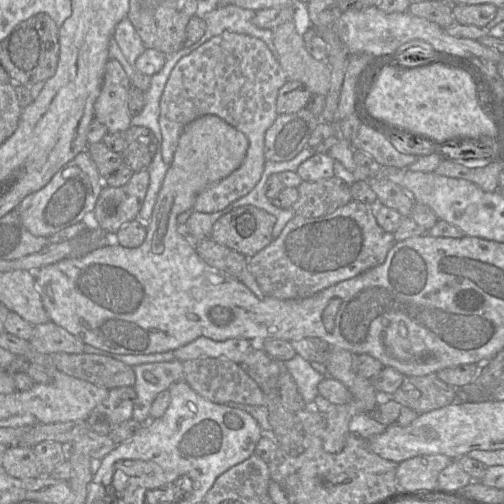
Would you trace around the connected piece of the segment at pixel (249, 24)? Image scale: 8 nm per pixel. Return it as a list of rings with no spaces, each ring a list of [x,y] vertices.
[[[233,4],[219,5],[217,8],[203,15],[207,29],[203,37],[191,47],[197,44],[200,47],[212,37],[220,35],[224,31],[230,31],[262,40],[278,60],[278,51],[273,41],[273,30],[255,26],[253,24],[255,14],[255,10],[241,8]]]

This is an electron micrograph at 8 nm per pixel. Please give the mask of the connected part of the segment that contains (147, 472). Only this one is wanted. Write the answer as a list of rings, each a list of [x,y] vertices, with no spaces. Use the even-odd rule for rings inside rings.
[[[122,460],[116,463],[115,468],[116,471],[119,470],[129,477],[141,480],[147,492],[147,503],[151,490],[171,487],[170,483],[177,477],[177,473],[166,472],[164,468],[151,461]]]

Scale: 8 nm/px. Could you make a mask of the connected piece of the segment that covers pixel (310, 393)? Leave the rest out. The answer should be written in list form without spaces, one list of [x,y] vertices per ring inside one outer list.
[[[298,354],[283,363],[293,377],[304,402],[308,406],[313,406],[314,399],[319,395],[318,385],[324,376]]]

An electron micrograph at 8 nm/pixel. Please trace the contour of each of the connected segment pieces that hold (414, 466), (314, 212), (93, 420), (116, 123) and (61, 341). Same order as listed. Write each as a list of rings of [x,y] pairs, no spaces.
[[[441,454],[416,456],[398,464],[398,490],[421,490],[438,486],[438,476],[453,459]]]
[[[335,176],[315,182],[303,180],[297,188],[299,197],[292,210],[307,218],[331,214],[352,200],[349,185]]]
[[[133,386],[110,389],[107,398],[87,416],[89,428],[108,435],[117,425],[132,418],[136,396]]]
[[[109,58],[100,94],[94,105],[94,120],[104,124],[108,132],[124,133],[131,127],[128,92],[131,86],[120,62]]]
[[[54,322],[35,325],[29,342],[36,351],[43,354],[81,354],[85,346],[80,339]]]

